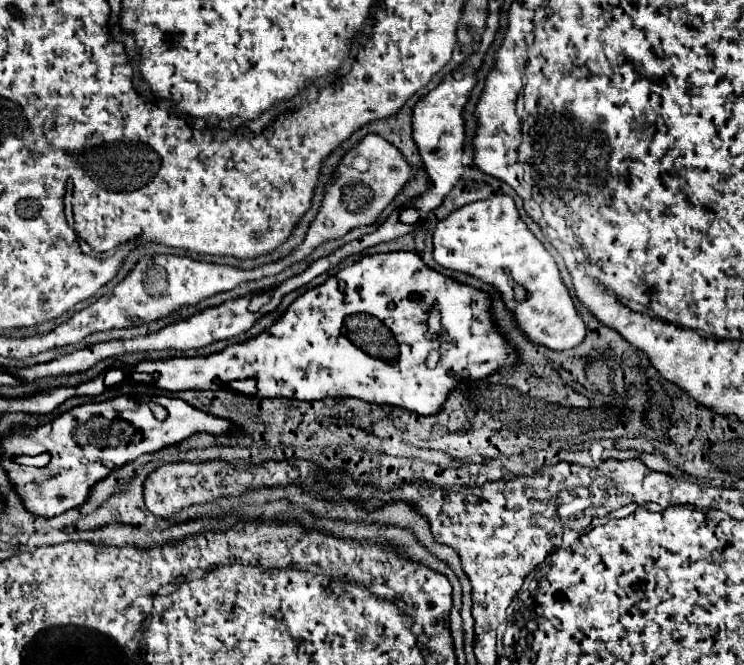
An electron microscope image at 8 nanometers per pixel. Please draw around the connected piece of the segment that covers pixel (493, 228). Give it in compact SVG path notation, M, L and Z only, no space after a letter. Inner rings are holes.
M494 195L452 211L436 225L432 243L436 263L452 271L470 273L500 291L504 307L512 313L516 327L530 343L554 351L572 349L582 343L586 335L584 321L560 279L554 259L526 229L512 197ZM516 287L524 289L524 299L516 297Z

